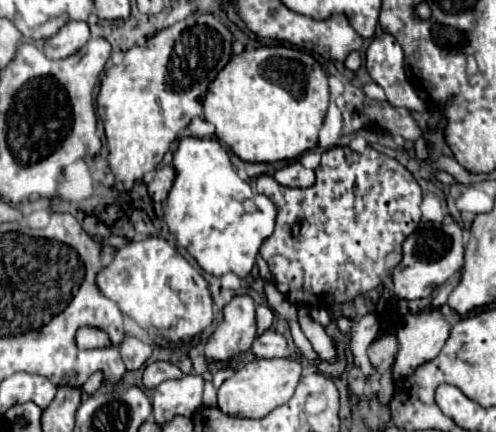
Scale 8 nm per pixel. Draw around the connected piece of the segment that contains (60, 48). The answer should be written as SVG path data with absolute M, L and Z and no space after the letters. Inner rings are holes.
M68 21L56 35L46 39L42 51L50 59L62 59L68 57L70 53L76 53L88 39L90 39L88 23Z

